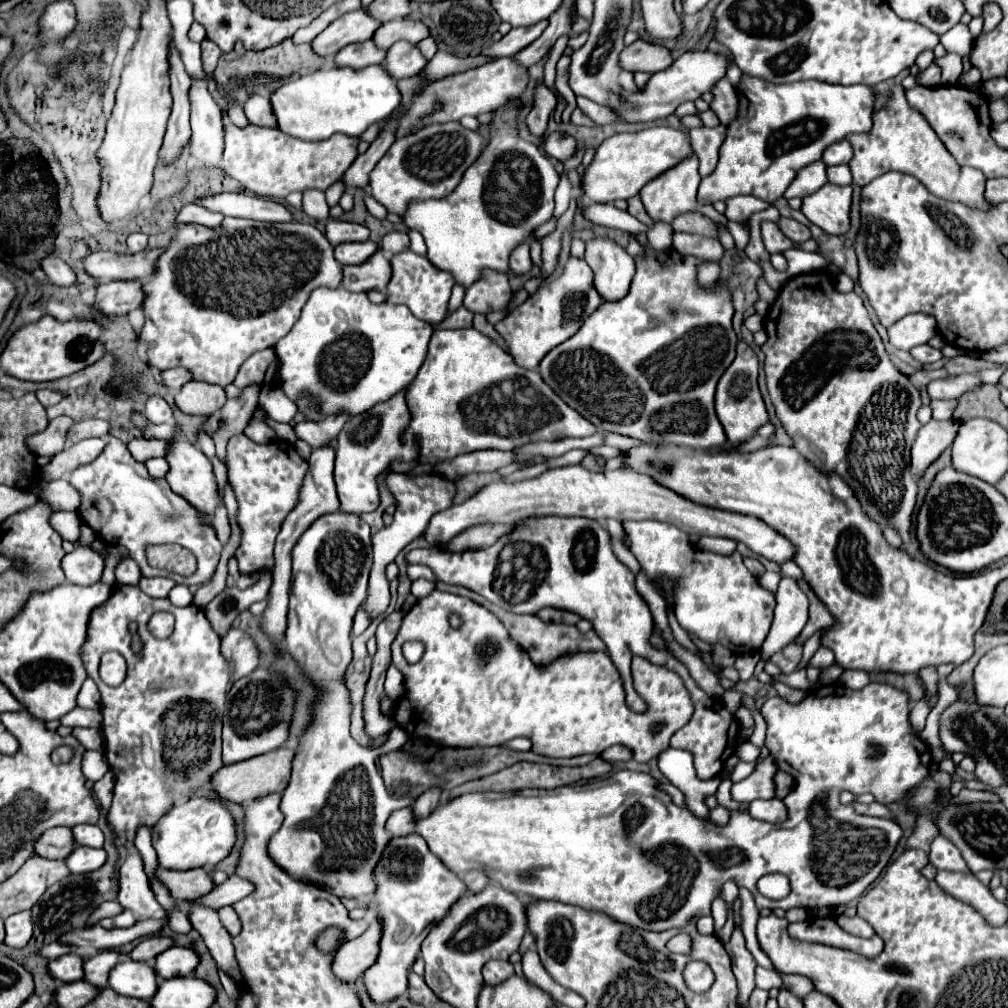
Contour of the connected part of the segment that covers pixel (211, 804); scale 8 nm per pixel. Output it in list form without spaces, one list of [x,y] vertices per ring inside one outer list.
[[[193,798],[185,804],[171,808],[159,818],[155,828],[155,852],[161,868],[167,870],[191,870],[211,868],[223,860],[235,844],[233,816],[223,808],[219,800]]]

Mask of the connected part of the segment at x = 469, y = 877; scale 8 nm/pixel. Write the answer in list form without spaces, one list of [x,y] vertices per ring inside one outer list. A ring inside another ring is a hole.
[[[473,870],[473,872],[467,872],[467,874],[463,874],[463,876],[461,876],[461,880],[467,884],[467,892],[469,892],[469,894],[481,892],[481,890],[483,890],[483,888],[489,884],[487,876],[485,876],[481,870]]]

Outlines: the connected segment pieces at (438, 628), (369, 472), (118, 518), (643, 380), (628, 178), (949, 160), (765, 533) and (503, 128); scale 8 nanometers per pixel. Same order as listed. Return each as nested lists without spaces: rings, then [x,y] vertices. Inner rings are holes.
[[[437,588],[431,592],[431,596],[425,596],[425,600],[417,600],[409,614],[405,614],[401,630],[391,644],[391,650],[393,664],[405,676],[405,696],[395,708],[395,722],[403,726],[411,736],[421,740],[429,738],[439,746],[497,746],[521,736],[531,740],[533,752],[551,758],[571,758],[589,752],[601,754],[605,748],[621,744],[631,750],[633,760],[649,762],[657,758],[663,748],[669,748],[669,738],[673,736],[673,732],[683,728],[691,716],[689,712],[669,712],[667,718],[663,718],[663,730],[651,734],[653,722],[649,722],[649,712],[653,720],[653,708],[647,708],[643,714],[637,714],[627,708],[621,676],[607,652],[575,652],[579,654],[575,656],[577,660],[573,660],[573,654],[567,654],[559,656],[549,666],[539,668],[531,662],[527,652],[519,648],[519,644],[515,644],[515,640],[507,634],[495,614],[469,598],[441,592]],[[447,616],[459,616],[461,626],[451,628]],[[411,640],[419,640],[425,646],[425,654],[417,664],[409,666],[401,648],[405,642]]]
[[[405,392],[395,394],[391,400],[383,404],[375,404],[367,412],[359,416],[351,416],[343,430],[339,432],[337,456],[335,456],[335,484],[337,496],[341,502],[341,512],[349,514],[365,514],[373,512],[379,506],[377,492],[377,474],[385,472],[391,460],[413,460],[419,452],[417,440],[403,440],[407,434],[407,424],[411,424],[411,414],[405,402]]]
[[[109,436],[107,448],[103,448],[99,458],[95,458],[91,464],[79,466],[69,474],[69,484],[81,494],[81,506],[77,512],[81,514],[83,522],[97,534],[103,544],[127,548],[129,556],[139,564],[139,570],[145,578],[169,576],[177,584],[185,586],[205,584],[211,580],[223,548],[213,526],[203,524],[203,516],[199,516],[199,512],[195,512],[195,508],[183,500],[183,496],[175,494],[165,478],[149,478],[145,464],[135,462],[121,440]],[[171,542],[177,542],[195,554],[197,572],[193,576],[185,578],[159,568],[151,568],[147,564],[145,552],[149,546]]]
[[[643,246],[643,256],[635,256],[635,264],[637,274],[627,296],[617,302],[603,302],[571,340],[547,352],[539,364],[539,374],[557,396],[595,424],[597,430],[693,450],[723,446],[727,438],[715,416],[713,394],[717,380],[735,358],[737,336],[731,326],[733,300],[729,296],[729,286],[725,280],[719,280],[717,286],[709,290],[701,288],[697,272],[707,260],[685,256],[675,248],[653,250]]]
[[[655,126],[641,132],[615,134],[607,138],[595,152],[593,162],[581,176],[581,188],[587,202],[615,202],[619,198],[633,198],[651,178],[659,176],[667,168],[679,164],[691,154],[689,136],[669,126]]]
[[[903,86],[893,88],[893,98],[887,104],[883,114],[873,116],[873,128],[869,134],[851,134],[847,138],[853,146],[853,160],[849,162],[849,168],[853,172],[853,182],[857,186],[869,184],[873,178],[897,170],[915,176],[927,190],[943,200],[953,200],[967,204],[975,210],[991,210],[991,202],[985,200],[985,176],[983,172],[975,168],[961,168],[951,152],[943,148],[943,142],[935,134],[935,130],[929,126],[929,122],[917,112],[907,106],[907,100],[903,96]]]
[[[563,466],[563,468],[549,468],[541,476],[523,482],[497,482],[487,484],[479,490],[473,498],[463,504],[451,506],[443,512],[437,512],[423,538],[431,546],[445,546],[453,536],[459,532],[475,526],[475,524],[513,524],[517,520],[529,516],[585,516],[591,520],[607,520],[615,518],[619,522],[625,520],[659,520],[677,526],[687,534],[697,536],[723,536],[735,542],[745,542],[755,554],[761,554],[777,564],[791,560],[795,548],[793,544],[769,528],[763,520],[753,516],[743,516],[727,510],[707,508],[687,498],[681,498],[677,492],[661,486],[659,482],[651,480],[647,474],[639,474],[633,470],[605,470],[605,472],[591,472],[577,466]]]
[[[507,100],[507,104],[499,110],[493,110],[493,120],[489,124],[489,142],[483,146],[483,152],[475,160],[473,166],[467,168],[463,174],[461,184],[449,194],[447,198],[441,200],[423,200],[423,202],[413,202],[407,210],[405,224],[411,230],[417,230],[423,234],[425,244],[427,244],[427,258],[431,260],[433,266],[443,268],[453,274],[455,282],[463,286],[471,286],[483,268],[493,268],[493,270],[503,270],[507,272],[509,266],[509,254],[511,250],[521,244],[523,240],[529,238],[529,234],[545,224],[553,216],[553,196],[559,184],[559,174],[539,152],[539,148],[523,138],[519,138],[519,128],[517,128],[517,116],[521,110],[521,100]]]

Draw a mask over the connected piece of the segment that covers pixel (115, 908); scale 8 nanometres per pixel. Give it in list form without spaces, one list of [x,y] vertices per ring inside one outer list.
[[[105,902],[105,904],[101,904],[97,910],[95,910],[95,914],[91,914],[91,920],[87,922],[87,926],[89,924],[97,924],[99,920],[103,920],[103,918],[107,918],[107,916],[115,916],[115,914],[119,914],[121,912],[121,904],[119,902]]]

